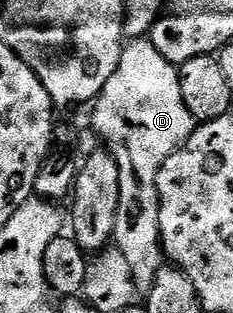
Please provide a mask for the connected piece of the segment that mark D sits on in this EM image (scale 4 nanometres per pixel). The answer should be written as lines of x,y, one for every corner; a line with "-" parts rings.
148,37
131,40
125,46
118,61
118,69
114,69
114,77
106,81
106,85
96,96
92,109
92,123
96,126
97,133
104,138
103,146
112,154
114,161
118,161
120,204
112,234
114,247
120,250
119,258
129,262
137,292
147,293
154,285
154,277
158,277
158,273
166,266
164,247
160,243
158,173
162,165
166,165
166,159
191,137
198,124
190,109
186,109
186,101
182,101
182,85
177,64
166,61
166,57
158,53

